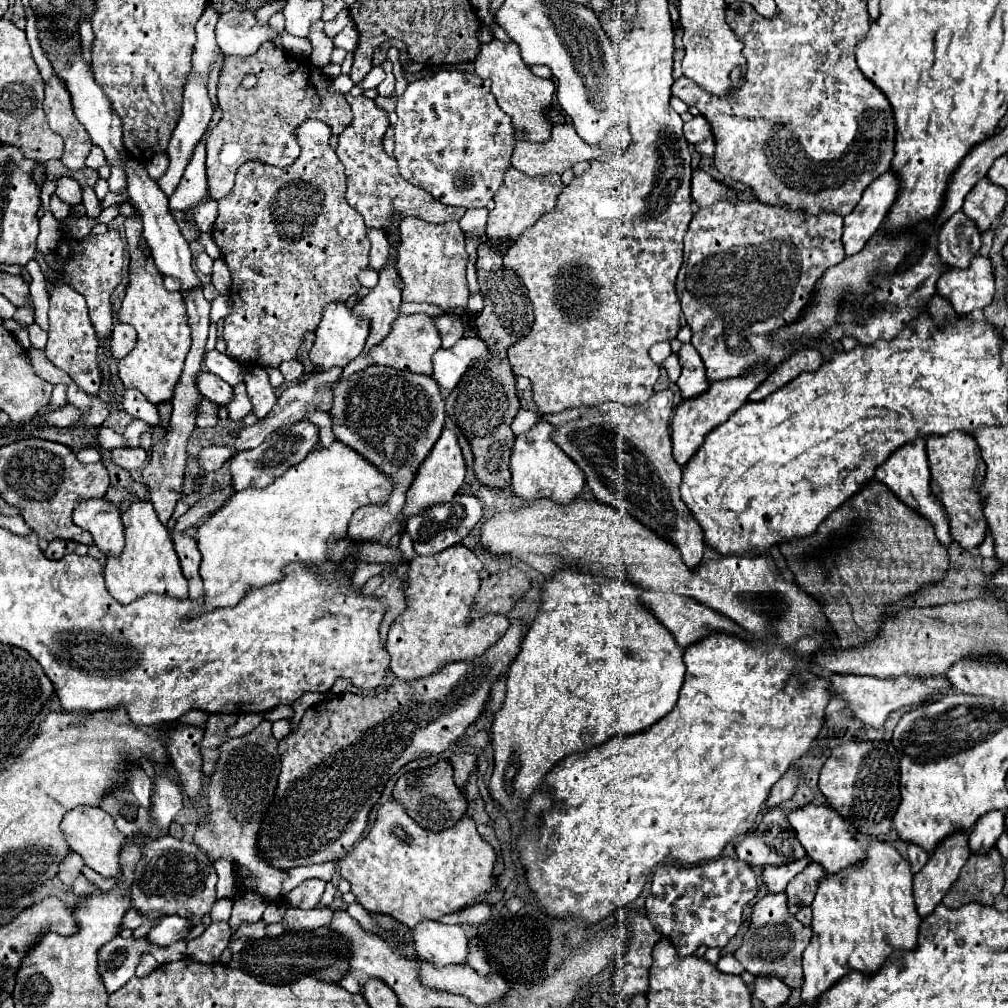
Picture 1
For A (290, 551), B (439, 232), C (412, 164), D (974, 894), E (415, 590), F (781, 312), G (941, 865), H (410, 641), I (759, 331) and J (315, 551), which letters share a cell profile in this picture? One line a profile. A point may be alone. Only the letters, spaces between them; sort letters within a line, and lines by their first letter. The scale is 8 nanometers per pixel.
A J
B
C
D
E H
F I
G

